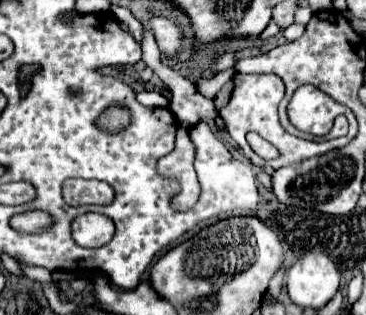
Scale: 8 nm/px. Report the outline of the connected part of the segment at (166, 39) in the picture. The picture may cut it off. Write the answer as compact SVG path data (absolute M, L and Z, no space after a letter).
M156 17L156 19L152 19L152 29L154 29L160 51L174 55L176 49L180 47L180 43L182 43L182 33L178 31L176 23L170 23L168 19Z

